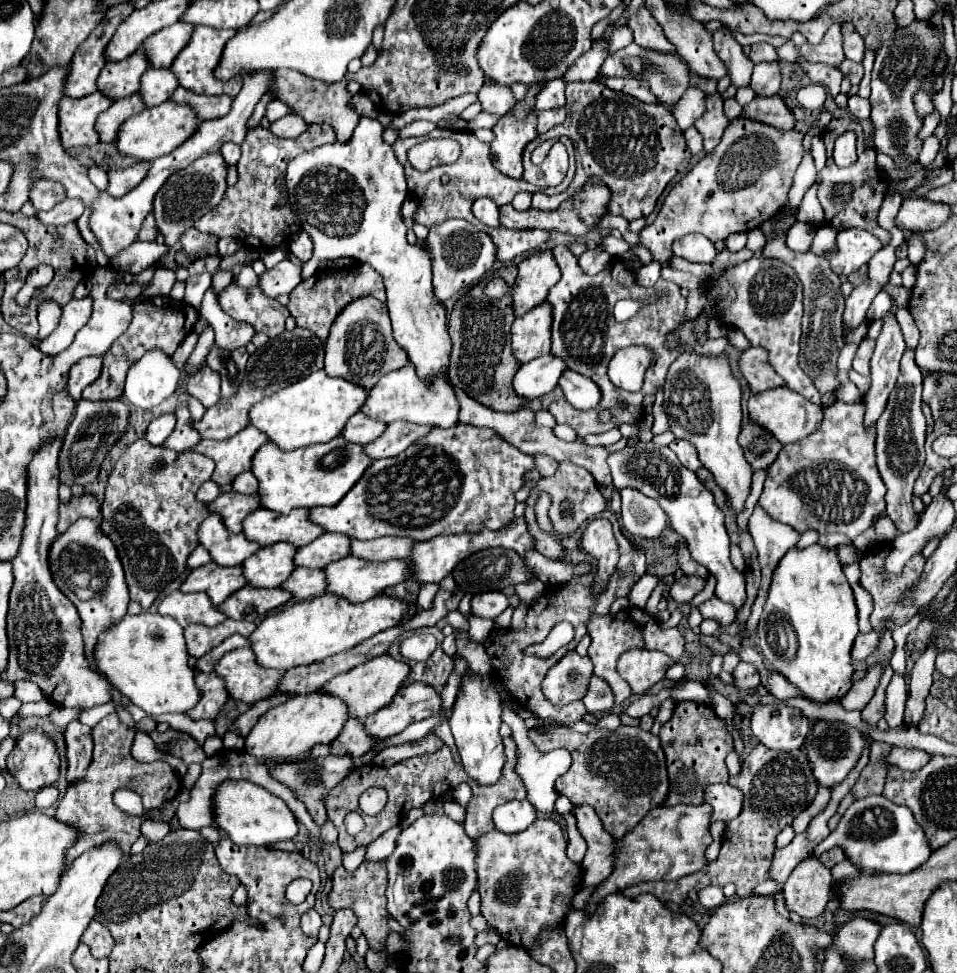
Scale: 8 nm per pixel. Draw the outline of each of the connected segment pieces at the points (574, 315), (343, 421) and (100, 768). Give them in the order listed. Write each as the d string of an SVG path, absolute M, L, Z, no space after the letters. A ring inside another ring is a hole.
M613 259L601 273L597 273L597 275L593 275L593 277L589 277L589 275L583 273L583 271L561 271L561 279L559 279L559 283L549 291L547 301L553 305L553 343L551 343L551 353L557 355L557 357L563 357L563 361L567 361L567 367L569 367L571 371L583 373L583 375L587 375L587 377L595 377L595 379L597 379L597 385L599 385L599 389L601 389L601 393L603 393L603 401L601 401L599 409L601 409L601 411L607 409L607 411L611 411L611 415L613 415L613 419L611 419L609 423L601 423L599 417L595 417L595 415L599 415L599 413L593 413L593 411L589 411L589 413L577 411L577 409L573 409L567 401L563 401L563 399L551 403L549 411L553 413L553 417L555 417L559 423L567 423L567 425L571 425L573 429L577 429L579 435L599 435L599 433L603 433L603 431L609 431L609 429L613 427L613 423L631 423L631 425L637 423L639 417L643 415L643 397L648 394L655 394L655 389L664 385L667 369L669 369L671 361L675 361L675 355L679 355L679 353L685 351L685 349L693 349L693 345L695 345L695 335L693 335L693 331L691 331L691 329L693 329L693 323L691 323L691 321L683 321L683 317L685 317L685 297L681 295L679 285L673 285L671 281L659 279L655 287L641 287L641 285L637 283L637 279L635 279L635 271L633 271L633 269L627 269L627 267L623 265L623 261L619 261L619 259ZM659 289L669 291L669 295L671 295L675 301L671 301L671 297L669 297L669 301L661 301L661 303L657 303L657 305L651 305L651 307L643 309L643 313L637 313L635 317L631 317L631 319L627 319L627 321L623 321L623 323L615 321L611 309L613 309L613 305L615 305L619 299L641 299L643 295L651 295L651 293L655 293L655 291L659 291ZM677 329L679 329L679 351L669 351L669 349L663 347L663 345L665 345L665 337L667 337L671 331L677 331ZM627 345L647 345L647 347L655 349L655 361L653 361L653 365L647 369L644 383L639 393L621 391L621 389L617 389L617 387L609 381L609 377L607 377L607 363L609 363L609 359L613 357L613 353L615 353L617 349L627 347ZM617 401L625 401L629 407L627 407L625 411L621 411L621 409L617 407Z
M315 371L307 379L259 401L251 407L251 425L267 433L267 437L283 451L299 449L299 445L327 443L343 433L349 417L353 417L367 401L367 389L361 385L329 377L325 371Z
M111 713L111 715L103 717L93 727L95 749L93 749L93 759L87 767L87 773L85 773L85 777L75 781L67 789L67 793L61 799L61 803L57 807L57 813L55 813L55 817L59 821L63 821L67 825L73 825L73 827L83 831L83 837L69 849L67 863L77 859L81 853L85 853L89 849L95 849L95 847L101 847L105 843L117 843L123 857L129 857L129 849L137 841L139 829L141 829L141 823L145 821L145 817L131 817L125 811L121 811L113 803L115 789L131 789L135 793L141 793L145 811L159 809L165 801L175 799L175 795L181 791L181 779L173 773L173 769L167 761L139 763L129 753L135 733L137 731L153 731L155 725L157 723L153 719L145 717L135 727L127 727L125 723L121 723L117 713Z

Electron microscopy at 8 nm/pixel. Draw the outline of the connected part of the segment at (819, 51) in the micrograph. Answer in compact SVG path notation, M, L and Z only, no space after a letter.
M831 25L819 45L805 43L799 47L799 53L809 63L823 63L823 65L837 67L845 59L843 49L841 49L841 27Z

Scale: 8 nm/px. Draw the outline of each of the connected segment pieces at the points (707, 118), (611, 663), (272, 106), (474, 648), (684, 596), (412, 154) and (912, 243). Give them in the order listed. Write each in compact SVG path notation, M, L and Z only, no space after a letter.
M707 99L705 101L705 113L703 113L703 117L699 117L695 121L695 129L703 135L705 151L707 153L711 153L719 145L723 129L729 125L729 121L723 115L723 101L721 101L721 107L719 107L719 103L715 103L715 105L717 105L719 111L713 111L713 99Z
M627 607L623 611L619 611L617 615L607 613L607 615L591 615L587 621L587 633L591 637L591 645L589 645L589 657L593 661L593 673L603 677L609 685L611 691L615 693L615 703L621 705L625 699L631 697L631 687L629 683L617 673L617 661L623 653L631 651L631 649L649 649L649 651L663 651L669 657L673 657L673 661L683 661L683 657L687 655L685 651L685 639L681 635L681 631L677 627L673 629L661 629L659 621L653 619L647 611L639 609L639 607Z
M275 99L275 101L271 101L271 103L267 105L267 119L269 119L271 123L277 121L277 119L281 119L281 117L285 117L285 115L295 115L295 111L291 111L287 103Z
M461 631L457 637L457 651L461 651L461 655L467 659L469 667L473 669L473 673L479 677L490 675L493 672L491 659L487 654L483 645L475 645L475 643L467 643L467 631Z
M683 575L681 579L677 579L673 583L673 587L669 589L671 599L675 599L677 603L689 603L699 591L703 591L705 587L705 579L697 577L697 575Z
M427 139L409 149L409 163L417 171L429 171L433 167L457 161L461 145L455 139Z
M916 231L913 232L912 238L906 240L905 243L908 246L908 256L907 258L910 260L911 264L917 266L925 255L925 246L921 240L921 232Z

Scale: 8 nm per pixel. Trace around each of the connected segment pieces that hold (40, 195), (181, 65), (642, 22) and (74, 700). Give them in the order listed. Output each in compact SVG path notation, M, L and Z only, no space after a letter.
M35 177L31 181L31 191L29 191L29 201L33 203L35 211L49 211L55 205L59 205L67 197L65 189L57 181L49 181L45 177Z
M197 27L193 31L193 37L191 41L187 43L187 47L183 49L183 53L179 53L179 57L173 61L171 69L175 71L175 75L179 77L179 83L185 87L185 89L191 89L193 93L199 93L199 95L231 95L235 97L243 85L241 81L241 75L235 75L231 77L229 81L221 81L215 77L215 69L221 61L221 55L223 55L223 49L227 45L227 41L235 35L237 31L235 29L207 29L207 27Z
M641 7L637 11L637 15L633 15L629 19L629 29L633 31L635 43L639 47L653 49L653 51L659 51L659 53L677 53L675 45L671 45L667 41L661 25L653 19L653 15L645 7Z
M59 441L47 443L41 453L37 453L29 465L29 491L27 491L27 519L23 529L23 541L13 565L13 589L9 595L7 613L7 637L9 637L9 659L5 669L7 681L27 679L37 683L49 701L59 707L95 707L111 701L111 691L97 671L91 671L83 657L81 639L81 617L75 605L55 587L51 577L49 553L57 539L59 521L59 471L57 455Z

